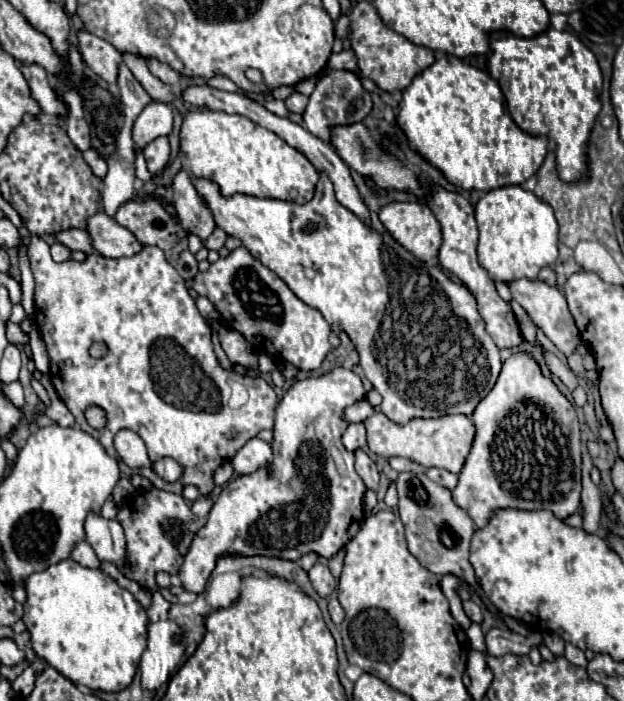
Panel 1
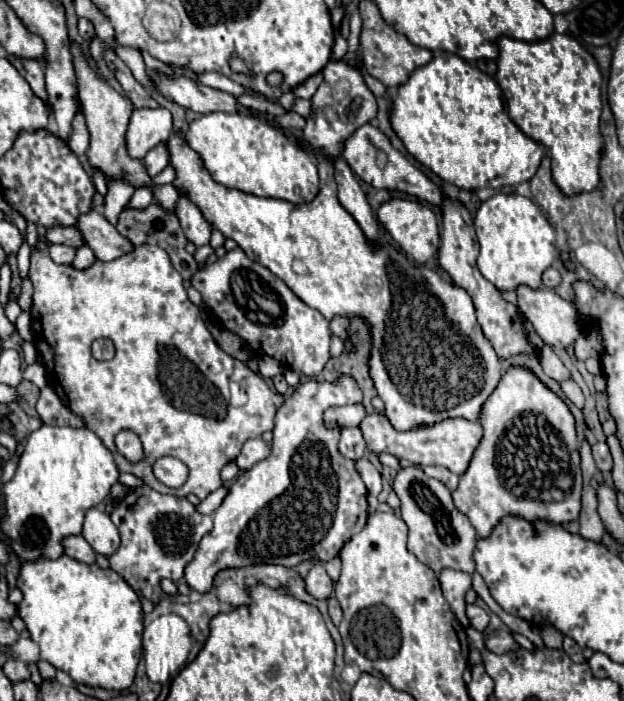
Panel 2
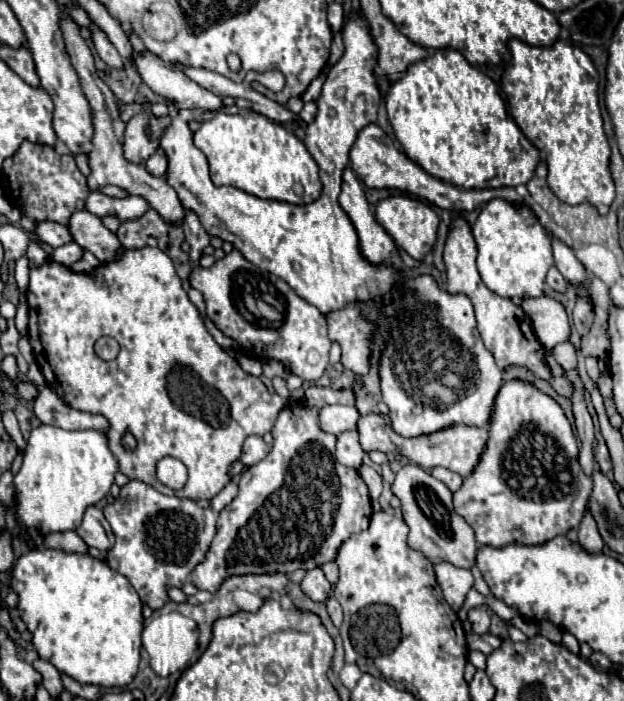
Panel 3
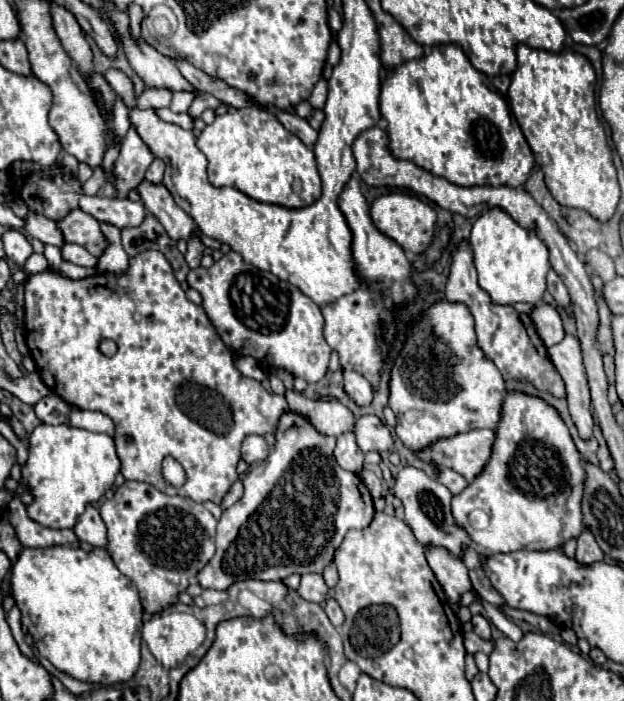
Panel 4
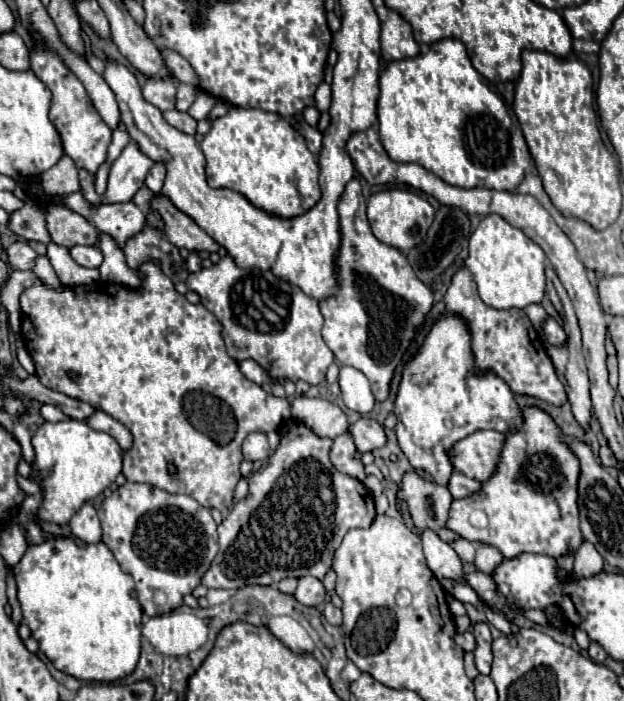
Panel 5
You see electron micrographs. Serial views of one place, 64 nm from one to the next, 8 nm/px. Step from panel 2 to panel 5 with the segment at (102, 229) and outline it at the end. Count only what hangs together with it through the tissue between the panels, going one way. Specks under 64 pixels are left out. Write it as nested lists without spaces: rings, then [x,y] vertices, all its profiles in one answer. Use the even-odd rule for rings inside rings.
[[[44,206],[46,228],[54,244],[72,248],[78,244],[96,246],[98,230],[80,214],[64,208],[64,206]]]

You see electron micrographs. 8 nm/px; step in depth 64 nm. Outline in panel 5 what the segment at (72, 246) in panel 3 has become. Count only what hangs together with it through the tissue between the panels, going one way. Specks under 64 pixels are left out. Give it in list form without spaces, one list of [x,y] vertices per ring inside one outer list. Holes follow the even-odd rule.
[[[74,246],[70,248],[70,256],[80,264],[80,266],[86,266],[86,268],[100,268],[104,256],[100,252],[100,248],[88,248],[88,246]]]

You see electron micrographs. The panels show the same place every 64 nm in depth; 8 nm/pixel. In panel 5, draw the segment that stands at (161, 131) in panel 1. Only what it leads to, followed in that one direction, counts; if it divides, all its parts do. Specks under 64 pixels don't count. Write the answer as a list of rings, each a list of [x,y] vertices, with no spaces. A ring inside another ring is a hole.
[[[134,142],[126,144],[122,154],[112,162],[108,174],[108,188],[104,192],[104,204],[130,202],[134,194],[144,186],[144,178],[152,168],[152,160],[144,156]]]

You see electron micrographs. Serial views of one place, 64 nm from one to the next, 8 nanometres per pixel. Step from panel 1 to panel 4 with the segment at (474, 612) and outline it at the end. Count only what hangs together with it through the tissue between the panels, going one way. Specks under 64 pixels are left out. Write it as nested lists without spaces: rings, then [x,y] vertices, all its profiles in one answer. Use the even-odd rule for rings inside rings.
[[[472,616],[472,624],[474,624],[474,632],[482,640],[490,640],[490,622],[484,616]]]

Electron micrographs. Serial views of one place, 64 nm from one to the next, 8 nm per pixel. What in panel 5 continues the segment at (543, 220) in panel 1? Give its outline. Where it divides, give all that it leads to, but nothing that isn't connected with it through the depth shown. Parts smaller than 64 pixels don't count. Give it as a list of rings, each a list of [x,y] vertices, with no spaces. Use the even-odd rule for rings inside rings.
[[[498,214],[486,216],[480,222],[480,226],[472,232],[464,264],[470,270],[470,276],[478,288],[480,298],[490,308],[496,310],[526,308],[530,304],[540,304],[544,298],[546,290],[544,250],[536,242],[532,242],[522,230],[510,226]]]

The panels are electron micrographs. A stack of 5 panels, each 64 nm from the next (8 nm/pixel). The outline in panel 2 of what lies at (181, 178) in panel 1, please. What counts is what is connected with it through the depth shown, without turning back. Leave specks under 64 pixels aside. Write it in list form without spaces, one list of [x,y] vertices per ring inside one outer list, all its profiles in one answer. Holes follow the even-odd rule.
[[[180,194],[178,206],[176,206],[176,216],[180,220],[180,226],[184,228],[186,238],[196,246],[204,246],[210,242],[210,224],[204,220],[204,216],[200,214],[200,210],[186,198]]]

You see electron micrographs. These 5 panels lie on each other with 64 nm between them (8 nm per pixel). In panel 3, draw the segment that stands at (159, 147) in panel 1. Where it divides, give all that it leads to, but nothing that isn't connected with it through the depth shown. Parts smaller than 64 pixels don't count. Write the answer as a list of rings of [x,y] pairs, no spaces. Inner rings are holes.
[[[156,152],[148,162],[146,162],[146,168],[148,168],[148,174],[160,178],[166,174],[166,156],[162,152]]]

